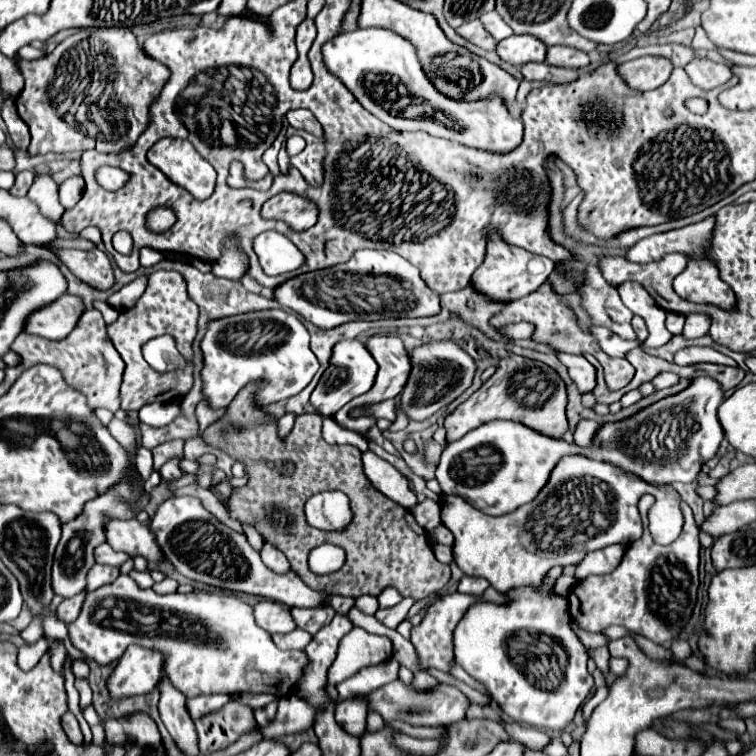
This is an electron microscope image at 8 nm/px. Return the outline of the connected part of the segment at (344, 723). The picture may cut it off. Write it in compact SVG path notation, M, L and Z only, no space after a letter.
M349 697L343 699L341 705L337 705L335 711L335 719L337 723L351 735L361 737L365 733L367 727L367 709L365 709L365 701L357 701L357 697Z

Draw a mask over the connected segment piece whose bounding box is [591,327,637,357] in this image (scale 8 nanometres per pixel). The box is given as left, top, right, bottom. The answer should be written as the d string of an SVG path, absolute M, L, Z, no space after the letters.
M591 327L591 333L597 337L601 349L607 355L615 355L615 357L625 357L633 347L637 347L637 341L625 341L621 337L617 337L615 333L611 333L605 327Z

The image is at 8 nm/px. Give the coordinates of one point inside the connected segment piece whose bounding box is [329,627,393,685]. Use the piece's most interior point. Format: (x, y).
(358, 649)

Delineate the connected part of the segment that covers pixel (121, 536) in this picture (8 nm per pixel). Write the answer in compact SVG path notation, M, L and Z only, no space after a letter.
M109 519L105 521L105 537L107 543L123 551L127 555L143 555L147 561L159 563L163 559L161 551L157 549L157 541L151 529L137 519Z

